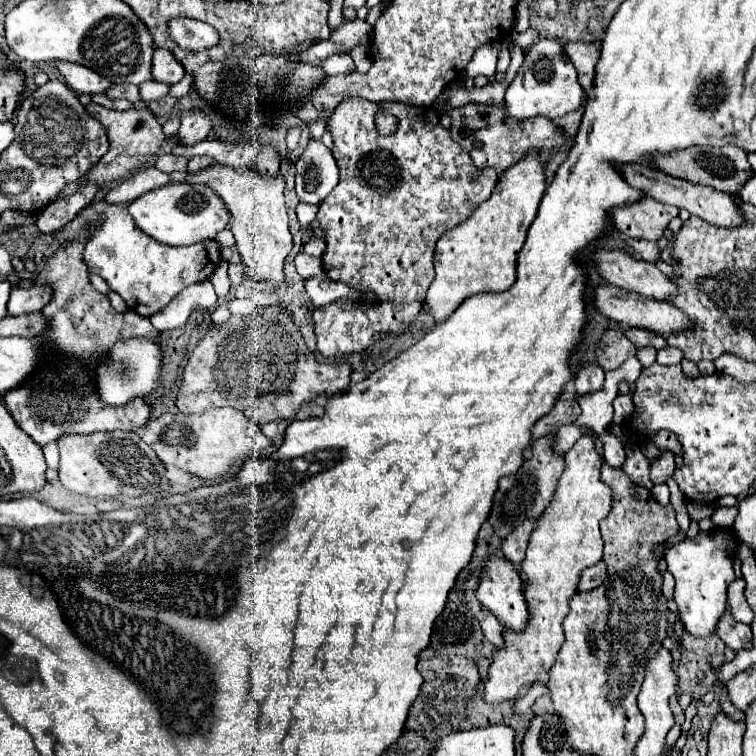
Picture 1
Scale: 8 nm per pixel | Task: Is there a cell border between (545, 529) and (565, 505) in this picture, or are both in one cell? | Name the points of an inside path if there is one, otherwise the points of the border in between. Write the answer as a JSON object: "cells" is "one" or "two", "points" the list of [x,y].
{"cells":"one","points":[[553,516]]}

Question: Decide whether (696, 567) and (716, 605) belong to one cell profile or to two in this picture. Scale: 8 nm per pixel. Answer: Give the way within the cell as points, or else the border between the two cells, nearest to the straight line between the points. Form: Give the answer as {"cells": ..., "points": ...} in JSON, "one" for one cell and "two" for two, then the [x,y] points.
{"cells":"one","points":[[710,587]]}

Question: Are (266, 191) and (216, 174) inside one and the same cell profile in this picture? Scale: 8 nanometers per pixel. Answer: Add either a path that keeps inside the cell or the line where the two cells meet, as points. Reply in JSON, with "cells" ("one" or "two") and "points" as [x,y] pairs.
{"cells":"one","points":[[262,186]]}

